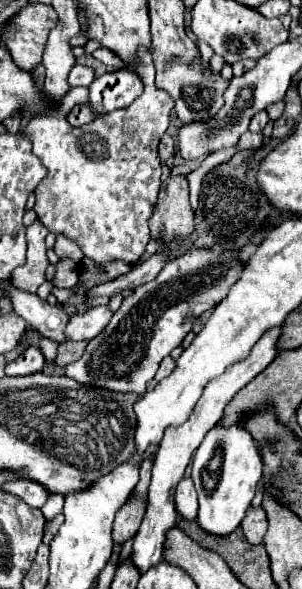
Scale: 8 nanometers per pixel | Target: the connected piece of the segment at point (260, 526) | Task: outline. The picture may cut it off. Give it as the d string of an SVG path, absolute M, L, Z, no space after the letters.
M250 507L250 511L246 513L240 527L242 527L250 545L260 545L264 535L266 535L266 529L268 529L268 519L266 519L264 509L262 507L256 507L256 509Z

